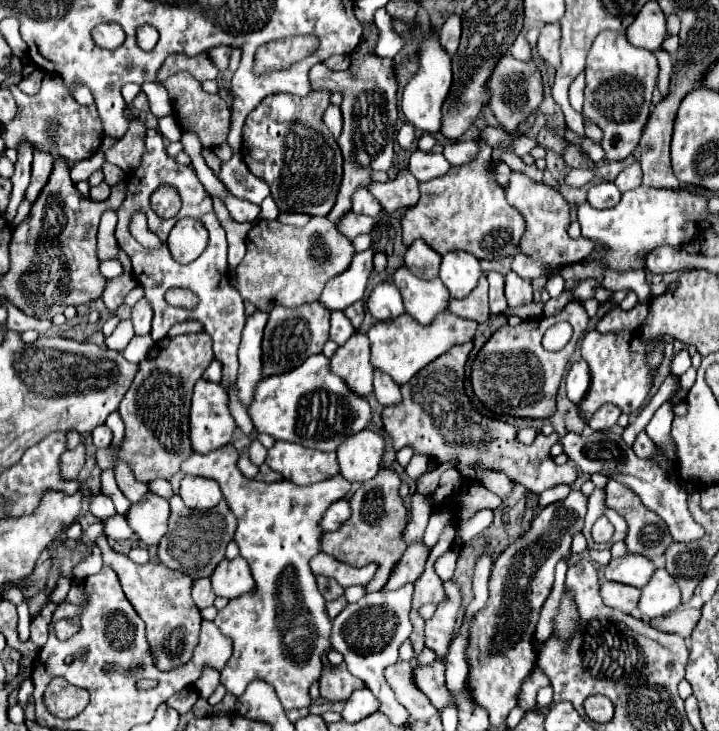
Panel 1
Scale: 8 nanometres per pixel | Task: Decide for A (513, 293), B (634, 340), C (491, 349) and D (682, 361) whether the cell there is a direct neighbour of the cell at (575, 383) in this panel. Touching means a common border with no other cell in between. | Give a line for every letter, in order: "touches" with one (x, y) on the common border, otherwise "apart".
A: apart
B: touches (589, 379)
C: touches (566, 370)
D: apart

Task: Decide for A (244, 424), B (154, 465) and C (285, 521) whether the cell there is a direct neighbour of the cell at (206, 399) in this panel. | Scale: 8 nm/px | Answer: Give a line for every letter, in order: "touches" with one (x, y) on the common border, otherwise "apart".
A: touches (229, 410)
B: touches (188, 414)
C: touches (209, 450)

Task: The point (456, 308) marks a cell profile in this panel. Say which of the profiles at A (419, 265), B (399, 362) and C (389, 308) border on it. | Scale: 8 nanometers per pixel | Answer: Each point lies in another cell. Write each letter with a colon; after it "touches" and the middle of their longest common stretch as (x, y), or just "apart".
A: apart
B: touches (464, 317)
C: apart

